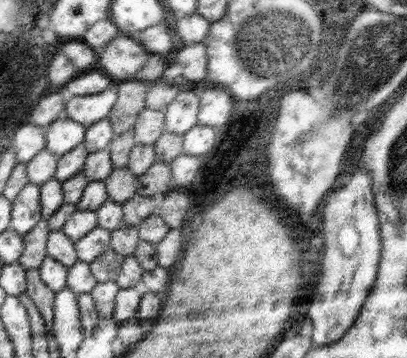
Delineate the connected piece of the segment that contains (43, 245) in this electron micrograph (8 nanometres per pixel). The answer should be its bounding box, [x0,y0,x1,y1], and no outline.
[17,220,51,269]

